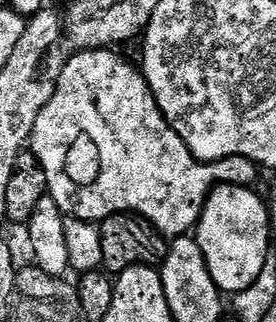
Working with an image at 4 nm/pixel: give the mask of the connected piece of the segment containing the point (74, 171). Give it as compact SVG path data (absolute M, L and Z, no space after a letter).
M112 48L82 50L73 53L65 61L62 68L62 76L58 80L54 96L50 96L50 104L46 104L46 108L42 108L42 112L38 116L38 124L34 124L30 150L36 155L36 158L41 162L41 166L46 172L48 194L57 202L58 208L61 209L65 216L76 217L78 220L99 224L104 219L115 214L138 214L147 222L152 223L161 234L175 240L187 235L195 227L196 223L199 222L200 214L204 211L208 195L211 194L215 186L223 184L226 186L255 187L257 185L255 182L258 166L257 163L251 162L251 160L242 156L230 156L217 162L200 162L196 159L190 152L190 148L186 148L182 136L178 136L178 132L174 132L174 128L170 128L170 124L162 116L162 112L150 92L148 81L144 78L143 73L137 67L135 70L122 55L116 53L120 52Z

